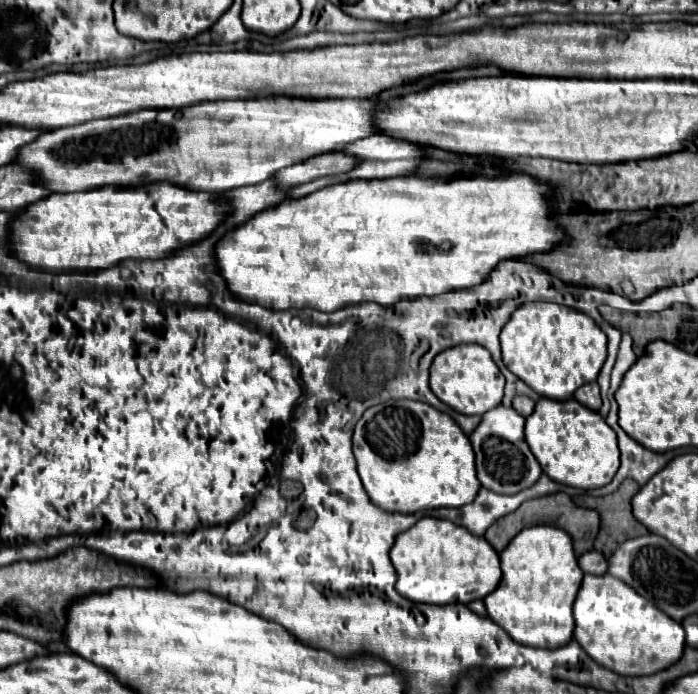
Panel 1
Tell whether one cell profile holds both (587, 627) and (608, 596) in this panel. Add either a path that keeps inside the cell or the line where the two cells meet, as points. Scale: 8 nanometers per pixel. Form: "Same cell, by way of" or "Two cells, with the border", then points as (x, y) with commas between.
Same cell, by way of (598, 610)

